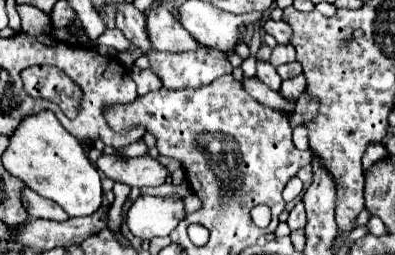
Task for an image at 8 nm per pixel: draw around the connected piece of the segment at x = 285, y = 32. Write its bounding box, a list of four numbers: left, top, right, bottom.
[264,19,292,43]

